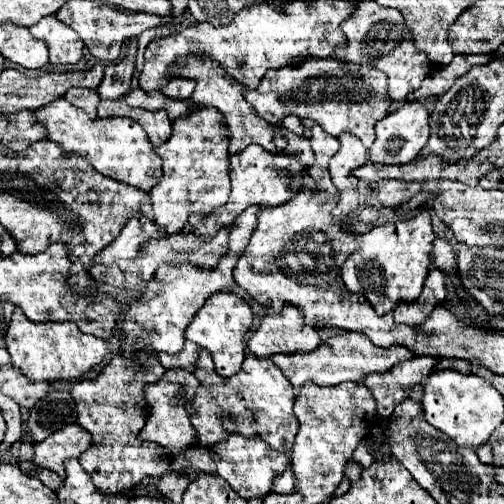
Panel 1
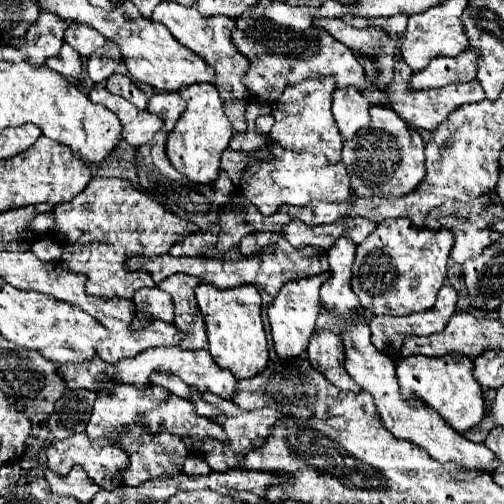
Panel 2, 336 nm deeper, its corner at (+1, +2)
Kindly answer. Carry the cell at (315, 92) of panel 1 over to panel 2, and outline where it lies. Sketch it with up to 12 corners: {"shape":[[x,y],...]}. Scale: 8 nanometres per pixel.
{"shape":[[475,53],[433,59],[409,79],[409,89],[473,81]]}

